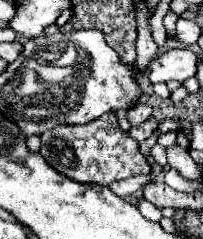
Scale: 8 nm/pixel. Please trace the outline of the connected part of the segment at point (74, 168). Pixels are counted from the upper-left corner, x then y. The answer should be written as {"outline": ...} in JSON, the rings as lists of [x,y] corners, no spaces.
{"outline":[[[108,112],[88,124],[78,126],[58,126],[40,136],[40,154],[44,160],[62,176],[68,176],[80,184],[100,184],[108,186],[116,180],[126,180],[136,174],[148,174],[150,166],[142,156],[138,142],[122,132],[114,112]]]}

